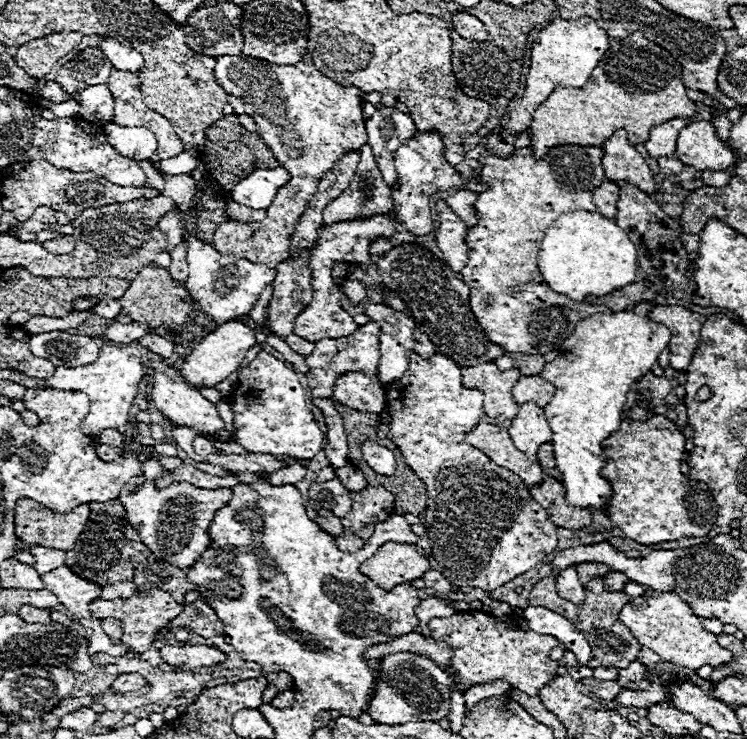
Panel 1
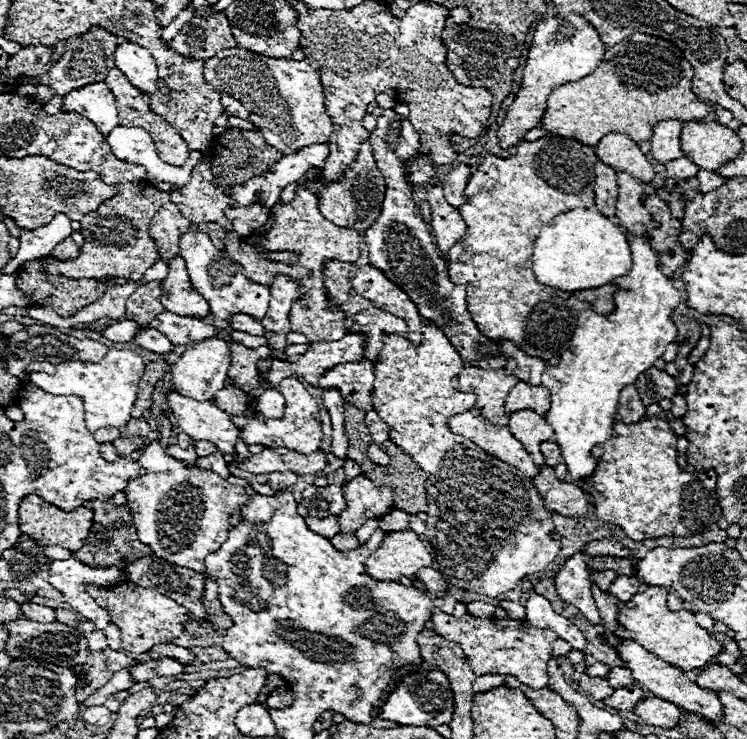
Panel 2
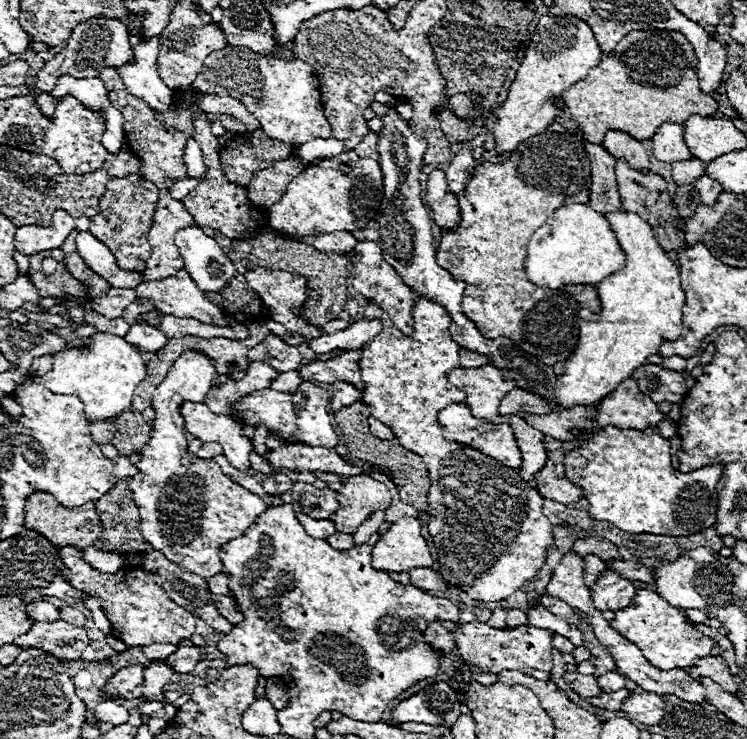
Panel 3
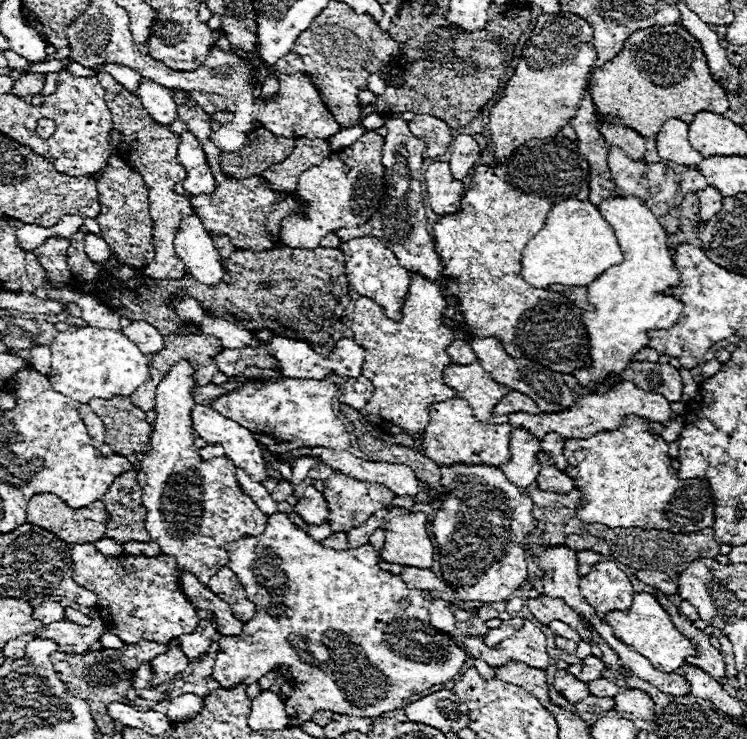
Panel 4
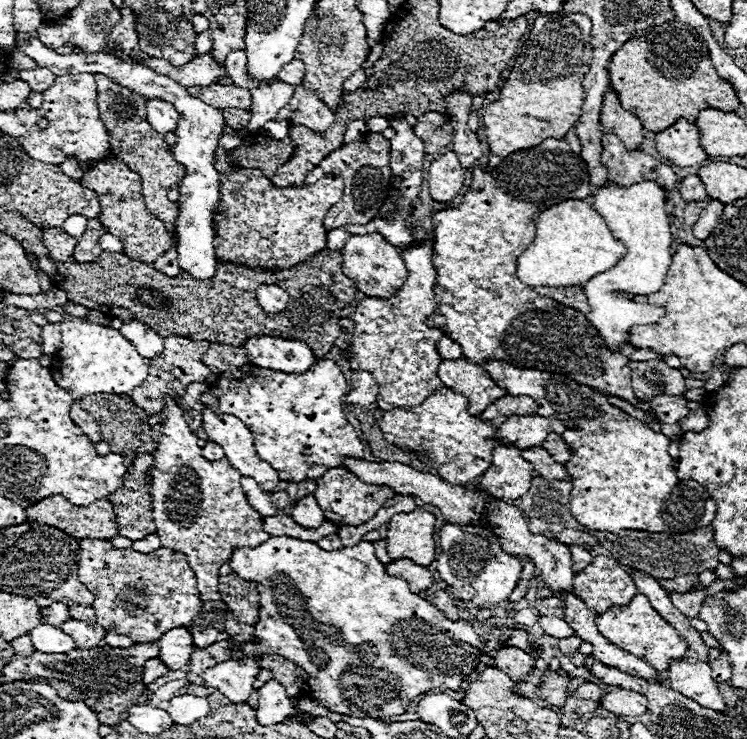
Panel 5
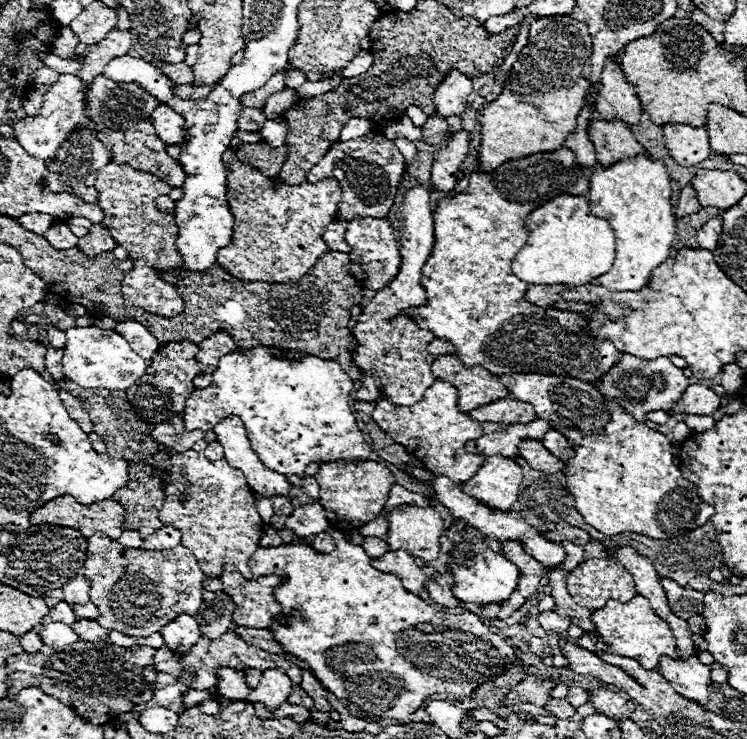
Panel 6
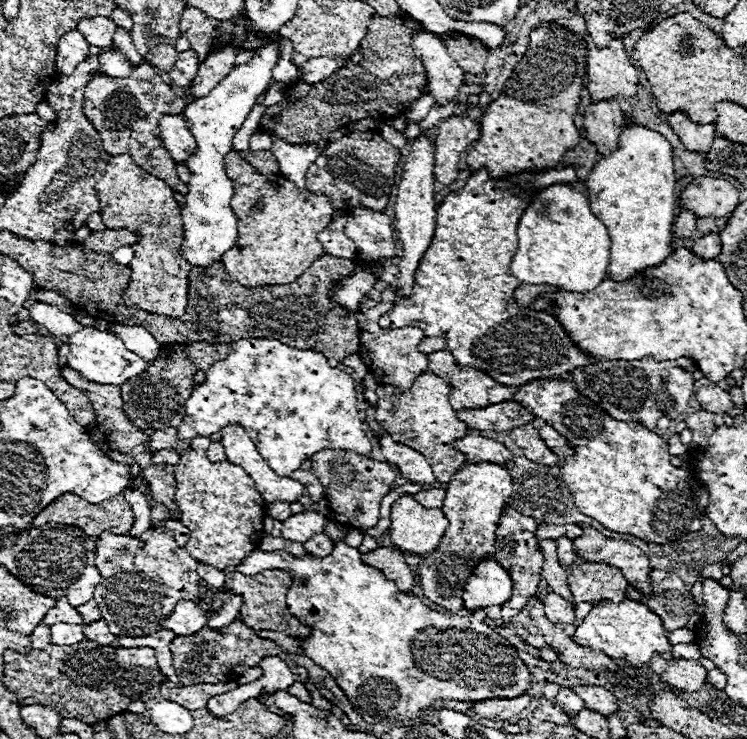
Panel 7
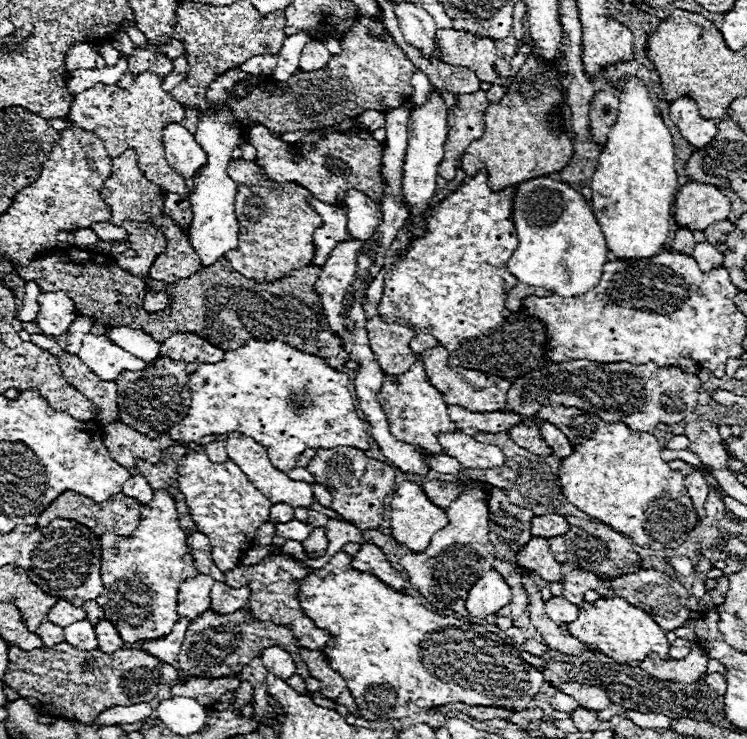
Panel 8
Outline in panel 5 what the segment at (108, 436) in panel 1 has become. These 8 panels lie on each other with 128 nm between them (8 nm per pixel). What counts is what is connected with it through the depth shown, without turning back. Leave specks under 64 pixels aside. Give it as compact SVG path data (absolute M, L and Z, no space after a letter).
M78 404L72 406L72 410L70 410L70 418L84 430L84 434L88 434L88 438L90 438L92 444L96 444L96 442L102 440L100 426L98 426L96 420L92 418L92 414L88 414L86 410L82 410Z

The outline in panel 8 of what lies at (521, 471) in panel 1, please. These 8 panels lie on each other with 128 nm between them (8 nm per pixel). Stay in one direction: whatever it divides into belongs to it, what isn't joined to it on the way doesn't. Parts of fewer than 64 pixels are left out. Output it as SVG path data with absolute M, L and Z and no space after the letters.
M414 362L402 376L384 376L382 390L378 392L378 402L388 418L390 434L394 438L420 446L428 454L446 454L444 448L438 444L438 434L454 432L456 424L448 416L448 404L444 402L442 392L438 392L430 384L422 362Z

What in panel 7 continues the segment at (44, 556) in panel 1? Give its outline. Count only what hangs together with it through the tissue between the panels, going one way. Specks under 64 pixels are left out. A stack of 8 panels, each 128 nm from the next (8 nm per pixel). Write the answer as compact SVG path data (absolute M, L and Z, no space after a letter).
M150 528L140 538L116 536L102 532L96 538L94 562L102 576L94 590L94 600L102 612L104 622L116 636L142 636L162 630L164 620L170 618L176 602L198 600L200 576L196 572L198 560L186 548L176 546L174 532Z

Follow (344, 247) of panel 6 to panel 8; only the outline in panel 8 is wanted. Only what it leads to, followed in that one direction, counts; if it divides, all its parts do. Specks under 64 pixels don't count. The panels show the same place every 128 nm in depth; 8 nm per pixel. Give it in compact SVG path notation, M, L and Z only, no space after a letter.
M314 196L308 198L308 204L322 216L324 220L324 226L316 230L314 234L314 246L316 246L316 254L314 254L314 260L312 264L318 264L322 266L330 254L332 254L332 248L340 242L346 242L350 236L346 232L346 214L342 208L338 206L330 206L330 204L324 204L320 200L316 200Z

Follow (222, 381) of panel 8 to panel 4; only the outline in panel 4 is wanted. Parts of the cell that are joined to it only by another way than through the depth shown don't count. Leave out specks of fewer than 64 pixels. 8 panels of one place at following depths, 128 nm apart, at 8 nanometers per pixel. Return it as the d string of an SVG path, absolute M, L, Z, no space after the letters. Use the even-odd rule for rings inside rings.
M286 378L282 382L248 382L236 392L228 392L212 402L214 410L220 410L224 418L240 422L240 426L252 430L256 440L266 446L274 456L286 454L300 446L324 446L334 450L350 448L350 434L346 426L336 418L332 410L332 398L338 394L338 386L328 378L324 380L300 380ZM298 458L298 460L292 460L290 462L292 464L292 484L294 486L298 486L304 478L306 478L306 474L308 474L308 470L310 468L314 468L316 464L318 464L318 460L316 458Z

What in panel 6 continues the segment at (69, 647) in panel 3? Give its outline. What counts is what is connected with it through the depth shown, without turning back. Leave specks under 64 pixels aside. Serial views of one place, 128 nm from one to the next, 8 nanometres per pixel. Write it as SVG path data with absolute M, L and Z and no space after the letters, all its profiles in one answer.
M76 620L72 624L78 638L84 642L108 642L108 630L102 628L96 620Z

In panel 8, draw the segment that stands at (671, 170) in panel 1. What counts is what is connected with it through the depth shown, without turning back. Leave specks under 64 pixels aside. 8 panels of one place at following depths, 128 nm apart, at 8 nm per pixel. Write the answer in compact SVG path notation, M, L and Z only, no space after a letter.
M678 228L674 238L672 238L672 248L682 252L682 254L692 256L692 250L694 250L694 234L692 234L692 230Z

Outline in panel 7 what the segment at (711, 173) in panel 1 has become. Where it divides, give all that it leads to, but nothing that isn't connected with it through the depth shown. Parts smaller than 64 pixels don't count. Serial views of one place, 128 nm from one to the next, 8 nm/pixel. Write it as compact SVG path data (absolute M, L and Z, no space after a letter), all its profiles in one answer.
M706 234L694 240L692 252L696 252L702 258L716 258L720 254L720 234Z

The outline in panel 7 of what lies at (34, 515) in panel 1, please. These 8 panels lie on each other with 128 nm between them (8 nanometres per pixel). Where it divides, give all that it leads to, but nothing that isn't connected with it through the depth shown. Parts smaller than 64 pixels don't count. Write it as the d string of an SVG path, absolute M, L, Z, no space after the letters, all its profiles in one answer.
M62 494L60 498L56 498L52 504L48 504L34 520L32 520L32 526L42 526L46 522L60 522L60 524L70 524L70 526L78 526L80 530L84 530L88 536L98 536L100 532L108 530L112 534L118 534L118 536L124 536L128 534L128 530L132 528L132 522L134 522L134 514L132 514L132 508L130 504L124 500L122 494L116 494L116 498L108 498L108 502L102 502L102 504L90 504L90 502L84 502L82 498L78 498L76 494Z

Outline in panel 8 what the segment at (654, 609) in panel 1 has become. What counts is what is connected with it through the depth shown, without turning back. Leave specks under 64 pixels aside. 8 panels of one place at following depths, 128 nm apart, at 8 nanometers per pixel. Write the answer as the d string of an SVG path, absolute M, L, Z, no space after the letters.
M600 598L600 602L596 604L582 602L578 606L578 618L568 624L568 632L580 642L586 642L596 650L604 652L618 664L642 662L650 652L656 652L660 658L668 658L670 644L664 630L652 620L652 616L628 604L624 598Z

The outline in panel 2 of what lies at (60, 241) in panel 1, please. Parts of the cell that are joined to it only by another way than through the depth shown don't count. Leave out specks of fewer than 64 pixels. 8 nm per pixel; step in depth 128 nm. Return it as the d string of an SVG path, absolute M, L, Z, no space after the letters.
M66 238L64 242L56 244L56 250L52 250L52 256L60 260L72 260L78 256L78 246L74 244L72 238Z

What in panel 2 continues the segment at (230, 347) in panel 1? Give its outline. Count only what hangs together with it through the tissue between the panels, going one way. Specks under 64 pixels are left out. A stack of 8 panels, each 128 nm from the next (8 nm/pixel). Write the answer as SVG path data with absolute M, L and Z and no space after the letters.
M212 336L204 342L196 342L194 346L186 348L186 352L180 356L180 360L172 366L170 372L170 384L180 392L188 394L196 400L212 400L218 390L224 388L224 380L228 378L228 366L230 366L230 348L228 340Z

